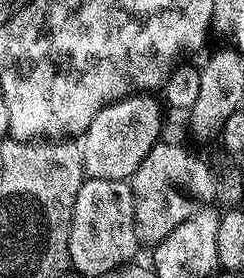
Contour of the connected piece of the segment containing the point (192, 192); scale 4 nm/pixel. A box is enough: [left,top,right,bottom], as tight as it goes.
[131,140,211,244]

